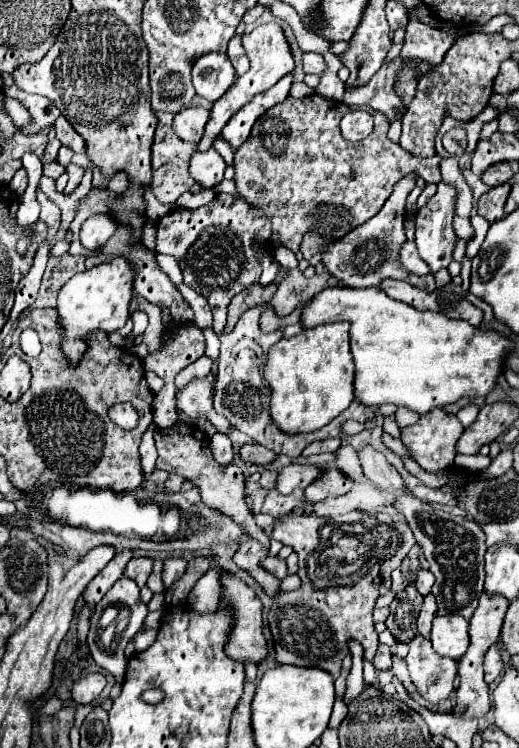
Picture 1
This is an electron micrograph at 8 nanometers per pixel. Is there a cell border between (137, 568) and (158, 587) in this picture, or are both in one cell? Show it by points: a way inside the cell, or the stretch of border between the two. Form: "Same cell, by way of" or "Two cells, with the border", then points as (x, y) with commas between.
Two cells, with the border (146, 586), (146, 583), (148, 582), (150, 575), (152, 574), (154, 561)

